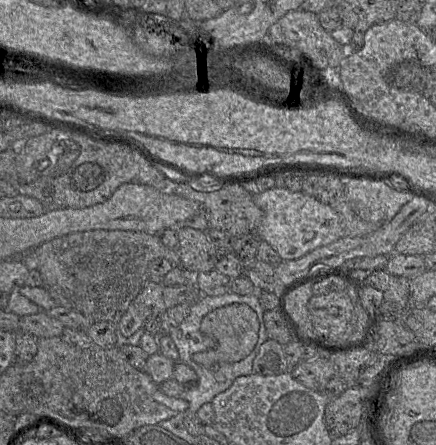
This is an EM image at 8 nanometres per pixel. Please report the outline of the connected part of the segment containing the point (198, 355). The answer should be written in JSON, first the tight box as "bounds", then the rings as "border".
{"bounds":[168,291,268,413],"border":[[[231,291],[219,296],[202,295],[192,306],[189,315],[178,326],[168,331],[178,350],[179,362],[191,367],[198,376],[198,384],[186,389],[183,394],[183,399],[189,404],[189,413],[196,413],[202,405],[211,403],[238,377],[253,374],[253,361],[261,345],[268,339],[263,314],[257,292],[251,295],[239,295]]]}

